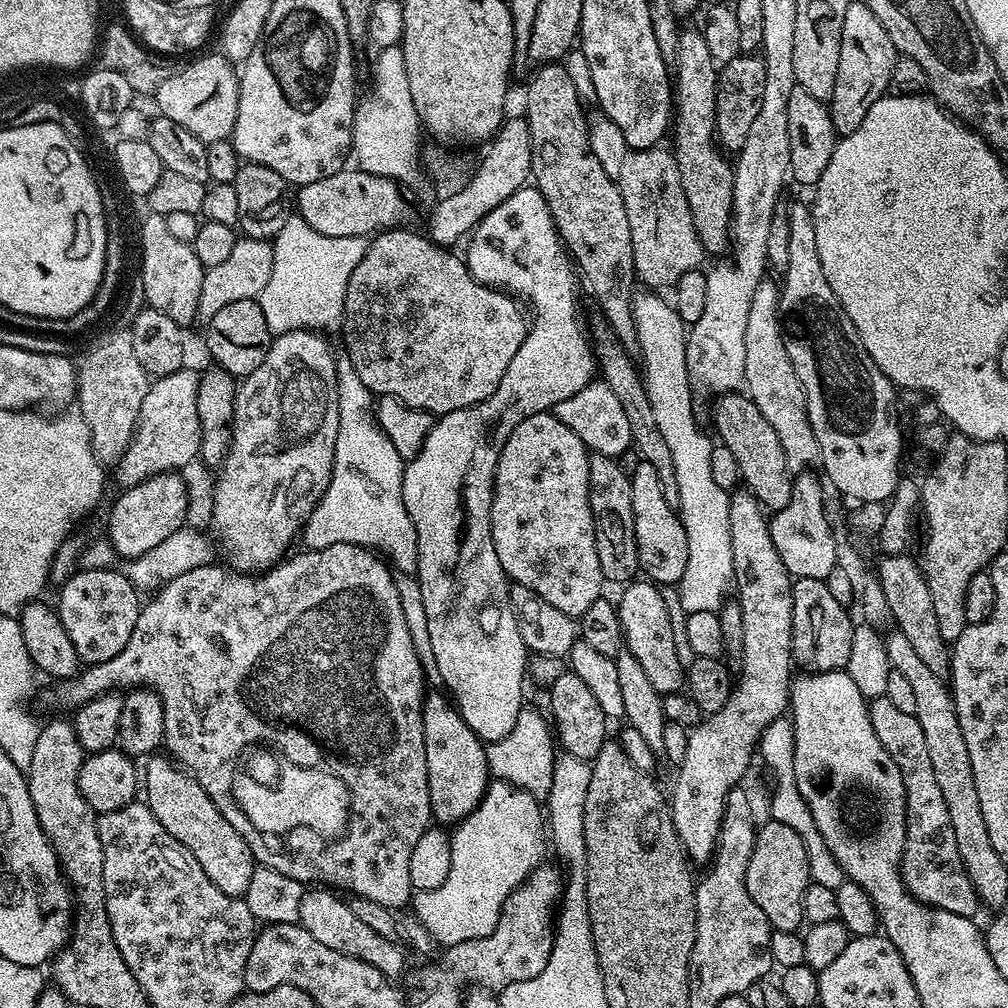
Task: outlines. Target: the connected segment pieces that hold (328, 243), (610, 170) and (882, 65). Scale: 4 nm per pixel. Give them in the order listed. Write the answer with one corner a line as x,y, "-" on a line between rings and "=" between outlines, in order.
294,214
278,230
271,241
274,250
274,268
270,270
270,282
259,294
262,314
266,314
266,326
273,334
293,332
299,328
328,330
344,318
344,299
350,274
354,266
362,262
368,240
363,236
330,238
318,234
299,214
=
603,114
588,120
588,134
590,149
593,150
598,161
606,170
613,183
621,192
622,202
625,203
626,217
630,224
630,242
634,252
634,266
639,283
648,290
671,289
690,270
700,268
706,253
698,234
694,230
694,222
690,214
690,206
686,202
686,194
682,190
682,178
678,174
676,157
667,147
632,148
622,138
622,130
610,122
610,118
=
853,2
846,10
845,21
842,25
841,54
838,57
838,74
834,81
834,92
830,99
832,121
837,137
849,136
862,126
862,118
866,118
866,110
874,106
888,92
890,74
894,74
894,62
898,53
894,42
890,42
890,34
886,34
886,26
874,18
874,10
870,10
867,3

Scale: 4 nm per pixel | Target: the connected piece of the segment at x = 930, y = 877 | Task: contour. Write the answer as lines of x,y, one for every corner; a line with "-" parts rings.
885,696
871,701
868,713
870,726
874,726
874,734
878,734
878,742
882,742
882,746
886,746
886,754
894,758
894,766
898,766
898,774
902,774
902,786
906,786
906,842
904,852
898,857
900,876
906,890
918,902
932,908
975,917
975,912
982,908
980,898
958,854
954,826
950,826
950,814
946,814
946,802
934,778
930,753
926,751
926,737
922,734
922,726
918,726
916,714
905,714

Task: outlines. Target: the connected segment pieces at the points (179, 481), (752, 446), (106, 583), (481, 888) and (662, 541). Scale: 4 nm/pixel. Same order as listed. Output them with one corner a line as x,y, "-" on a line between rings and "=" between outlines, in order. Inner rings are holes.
179,471
163,472
146,482
123,489
120,497
108,512
108,533
106,539
112,544
117,557
136,559
154,548
170,534
185,527
188,516
188,484
=
739,391
721,394
715,397
712,418
716,422
715,435
719,443
725,444
738,461
738,470
743,487
754,494
761,508
774,514
782,506
790,506
792,497
793,469
786,462
786,450
774,434
774,426
762,418
762,410
746,394
-
720,435
720,437
718,436
=
115,567
76,570
59,585
58,611
74,650
85,665
107,662
126,647
142,607
141,593
=
493,779
489,783
482,802
465,820
451,829
452,853
450,854
450,874
446,874
446,882
438,886
438,890
416,892
415,919
431,934
437,945
447,946
466,942
470,938
482,938
498,926
498,918
506,898
528,876
540,867
546,846
546,816
542,804
537,797
504,780
=
642,462
630,475
630,495
634,498
634,538
638,546
640,572
657,586
679,585
682,574
686,574
686,558
690,558
680,513
666,502
662,482
658,482
658,470
654,470
654,466

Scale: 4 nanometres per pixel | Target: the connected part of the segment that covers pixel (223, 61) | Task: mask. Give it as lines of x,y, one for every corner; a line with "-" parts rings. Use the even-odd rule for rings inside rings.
222,54
216,56
197,55
193,64
184,69
174,70
162,86
154,93
154,101
159,115
170,118
182,126
182,130
190,130
194,138
203,144
222,142
231,137
234,122
238,118
238,94
240,93
240,77
233,61

